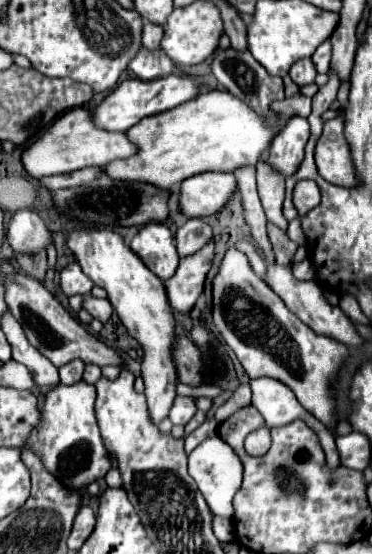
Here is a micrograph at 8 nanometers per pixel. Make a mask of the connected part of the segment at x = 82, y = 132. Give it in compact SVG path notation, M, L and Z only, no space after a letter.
M77 107L59 117L51 131L43 133L29 149L23 151L23 167L29 175L41 179L45 175L59 175L77 171L83 167L105 167L113 159L127 159L135 155L139 149L135 143L127 139L125 133L105 131L95 125L95 117L91 111Z

